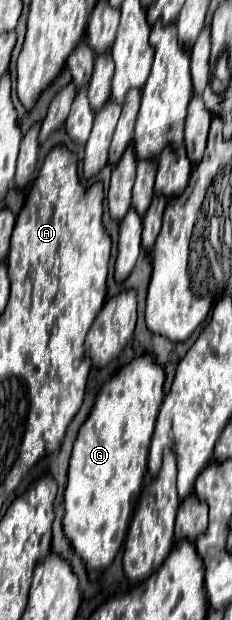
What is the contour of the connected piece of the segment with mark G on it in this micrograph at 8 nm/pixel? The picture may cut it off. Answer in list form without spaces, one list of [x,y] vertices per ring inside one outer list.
[[[143,355],[133,359],[129,365],[121,367],[119,373],[103,385],[103,389],[95,399],[91,415],[79,429],[71,463],[69,463],[69,481],[65,489],[65,501],[63,501],[65,505],[63,531],[65,537],[71,541],[75,553],[83,559],[91,577],[99,577],[103,569],[107,569],[113,563],[117,551],[125,541],[127,525],[131,523],[133,509],[141,495],[143,475],[147,471],[147,453],[153,435],[153,425],[165,395],[163,381],[165,381],[165,373],[155,363],[155,357]]]

